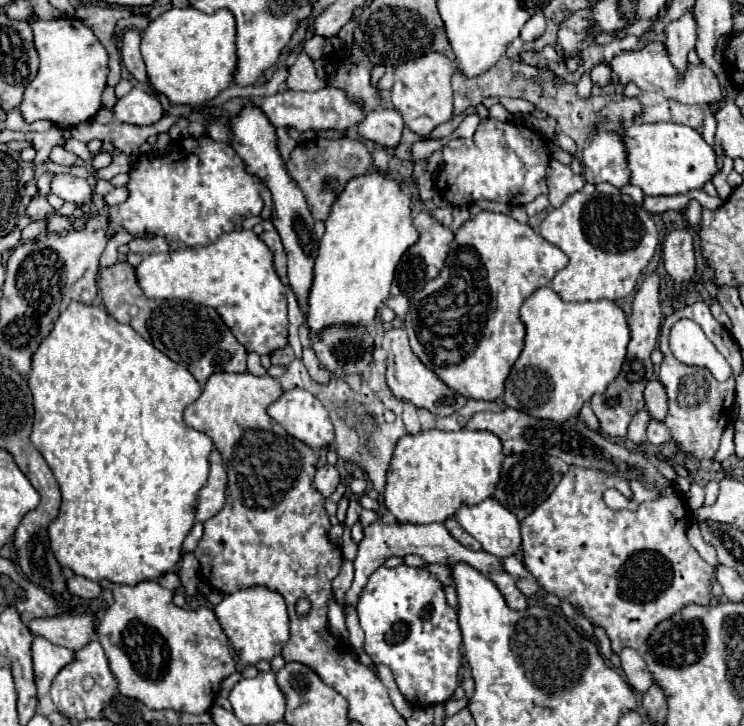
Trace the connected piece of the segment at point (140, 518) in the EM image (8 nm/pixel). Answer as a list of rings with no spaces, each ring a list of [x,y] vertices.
[[[71,302],[69,308],[55,322],[47,340],[43,340],[43,344],[39,344],[39,348],[33,356],[33,366],[29,372],[29,388],[33,394],[33,406],[35,406],[31,444],[47,460],[47,464],[49,464],[51,472],[55,474],[55,480],[61,488],[61,494],[63,494],[61,512],[59,512],[57,520],[51,522],[51,526],[49,526],[49,542],[51,542],[51,550],[53,550],[57,562],[63,568],[69,568],[75,574],[85,576],[89,580],[99,582],[99,580],[107,578],[111,582],[127,584],[127,586],[135,586],[143,580],[159,580],[167,572],[173,572],[183,554],[183,540],[187,538],[189,530],[195,524],[197,498],[199,498],[199,490],[207,484],[209,452],[213,450],[213,440],[207,434],[187,428],[183,422],[183,410],[201,396],[201,386],[193,378],[193,374],[187,368],[169,360],[157,348],[153,348],[153,344],[143,340],[129,324],[119,324],[103,308],[95,308],[89,304],[81,304],[81,302]]]

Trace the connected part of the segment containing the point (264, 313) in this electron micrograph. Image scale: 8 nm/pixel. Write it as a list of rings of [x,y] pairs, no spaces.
[[[239,230],[223,234],[215,244],[187,248],[187,250],[171,250],[163,254],[147,254],[143,262],[135,268],[139,286],[143,288],[145,296],[151,298],[177,298],[177,300],[191,300],[195,304],[215,308],[223,322],[231,328],[233,336],[247,348],[247,352],[257,354],[271,354],[277,348],[287,346],[287,288],[279,280],[273,256],[267,244],[253,232],[253,230]]]

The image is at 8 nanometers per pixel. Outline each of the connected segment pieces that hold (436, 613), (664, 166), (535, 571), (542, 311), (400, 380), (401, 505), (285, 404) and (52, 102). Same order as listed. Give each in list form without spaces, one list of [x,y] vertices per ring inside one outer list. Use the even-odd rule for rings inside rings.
[[[401,564],[397,568],[377,568],[363,588],[357,604],[361,628],[365,632],[365,648],[375,664],[387,664],[395,676],[401,694],[415,706],[425,708],[451,698],[459,686],[459,668],[465,666],[461,650],[461,628],[457,624],[457,610],[445,600],[441,582],[425,568],[411,568]]]
[[[629,124],[623,128],[623,140],[627,146],[631,184],[639,186],[647,196],[675,196],[699,190],[721,172],[713,148],[695,128],[683,124]]]
[[[571,466],[553,494],[521,522],[521,538],[523,564],[537,578],[541,588],[561,600],[567,598],[573,606],[581,606],[585,618],[607,630],[611,648],[619,654],[627,646],[639,650],[657,624],[685,606],[709,606],[715,568],[709,566],[691,546],[687,538],[687,528],[693,522],[691,510],[687,500],[673,486],[667,486],[659,498],[641,502],[635,510],[609,510],[603,502],[603,492],[607,488],[617,488],[623,496],[633,500],[631,486],[621,474]]]
[[[543,286],[521,306],[525,324],[525,348],[515,362],[507,382],[503,402],[535,418],[565,422],[579,416],[579,410],[595,394],[615,382],[625,362],[631,330],[627,314],[611,300],[565,302],[559,294]]]
[[[391,328],[385,330],[381,336],[381,346],[387,352],[387,369],[386,381],[391,392],[399,398],[399,400],[409,400],[413,402],[417,408],[427,408],[429,412],[437,414],[437,416],[449,416],[453,412],[457,412],[459,408],[463,408],[467,404],[467,398],[453,392],[433,370],[429,370],[409,348],[409,340],[407,340],[407,332],[405,328]]]
[[[461,428],[457,432],[425,430],[407,434],[397,442],[387,470],[385,508],[397,524],[445,522],[463,504],[473,506],[493,496],[503,458],[499,438],[491,432]]]
[[[289,390],[289,392],[283,392],[283,396],[273,402],[269,408],[267,408],[267,414],[279,422],[291,436],[295,436],[297,440],[305,442],[307,446],[311,448],[327,448],[333,444],[335,440],[335,430],[333,430],[333,424],[329,420],[329,412],[325,410],[325,406],[307,390]]]
[[[29,16],[27,22],[33,28],[33,36],[35,36],[33,44],[39,52],[41,66],[39,66],[35,80],[25,88],[23,104],[19,106],[19,110],[25,116],[25,122],[31,124],[37,120],[49,120],[51,124],[55,124],[59,128],[73,128],[81,122],[93,120],[93,116],[101,108],[101,94],[105,90],[105,80],[107,80],[107,72],[109,72],[109,68],[107,68],[109,56],[107,56],[107,50],[103,48],[103,44],[97,40],[93,30],[77,18],[57,18],[57,20],[45,22],[37,16]]]

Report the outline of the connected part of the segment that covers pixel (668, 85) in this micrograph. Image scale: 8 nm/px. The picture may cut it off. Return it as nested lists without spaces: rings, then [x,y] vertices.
[[[647,42],[647,46],[641,50],[629,50],[617,54],[611,60],[611,70],[617,76],[619,84],[627,86],[629,82],[633,82],[644,91],[645,94],[641,95],[640,100],[645,105],[655,105],[663,100],[677,100],[683,104],[711,104],[721,98],[721,88],[715,74],[709,68],[703,68],[701,64],[697,66],[689,64],[687,76],[683,76],[683,80],[675,80],[675,68],[669,62],[665,44],[661,42]]]

